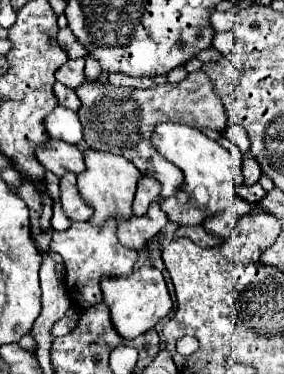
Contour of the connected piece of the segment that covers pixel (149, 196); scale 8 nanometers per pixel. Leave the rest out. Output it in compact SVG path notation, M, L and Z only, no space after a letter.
M141 177L137 183L137 195L135 195L135 203L133 203L135 215L145 215L149 205L159 199L161 199L161 185L155 179Z

